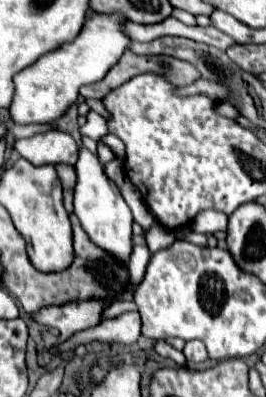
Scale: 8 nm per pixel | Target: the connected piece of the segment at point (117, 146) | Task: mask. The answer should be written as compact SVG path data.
M107 135L107 137L103 137L101 141L111 147L111 151L115 153L117 159L121 159L121 161L125 159L125 145L123 145L123 141L121 141L117 135Z

